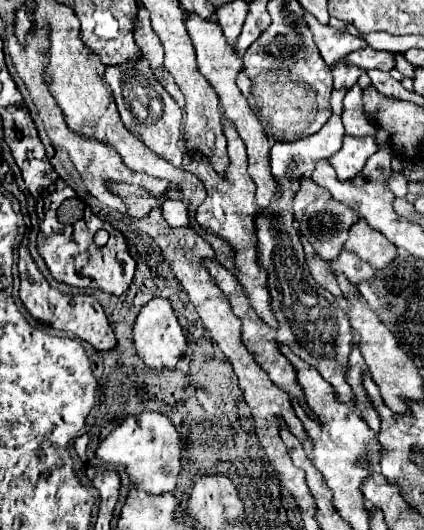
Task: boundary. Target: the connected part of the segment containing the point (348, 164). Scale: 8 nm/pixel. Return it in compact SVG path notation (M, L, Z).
M346 135L342 149L336 155L332 155L328 161L336 169L336 177L340 181L350 181L364 169L364 163L376 151L378 151L378 145L372 137L358 139L358 137Z

